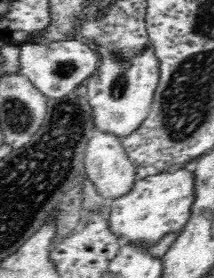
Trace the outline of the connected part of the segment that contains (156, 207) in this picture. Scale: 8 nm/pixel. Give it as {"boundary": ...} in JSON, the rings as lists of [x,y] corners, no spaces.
{"boundary":[[[186,165],[169,172],[137,178],[132,190],[123,197],[109,202],[106,216],[110,231],[128,238],[128,243],[154,245],[163,236],[181,231],[190,220],[191,208],[195,201],[195,174],[191,166]]]}

